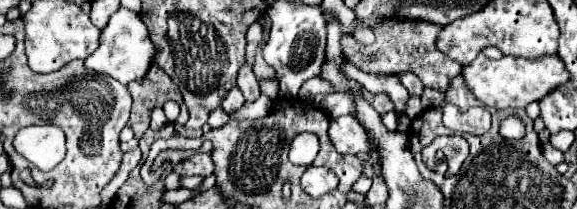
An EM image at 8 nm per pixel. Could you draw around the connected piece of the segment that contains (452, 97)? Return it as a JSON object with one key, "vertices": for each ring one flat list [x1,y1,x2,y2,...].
{"vertices":[[457,75,451,81,449,91,445,93,445,101,457,105,459,109,469,109,469,107,479,105,479,101,471,95,471,91,467,91,467,83,463,83,463,75]]}

